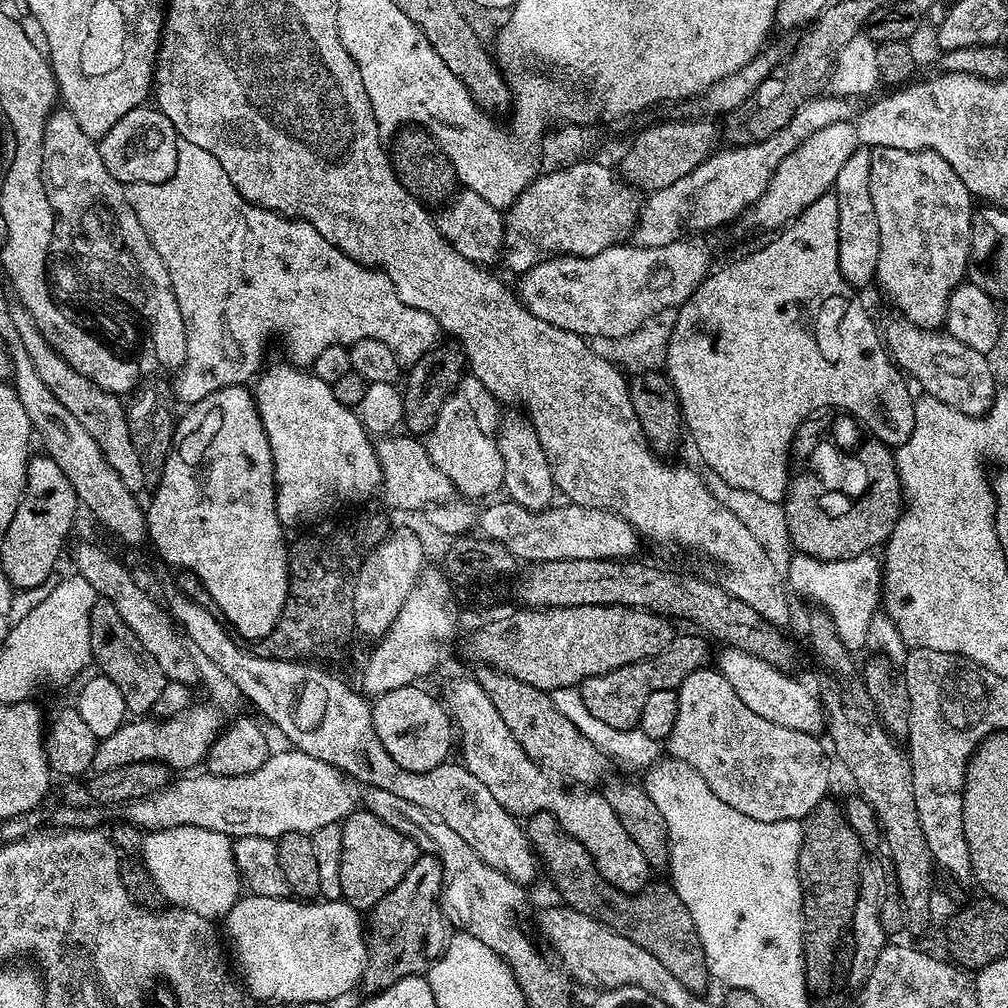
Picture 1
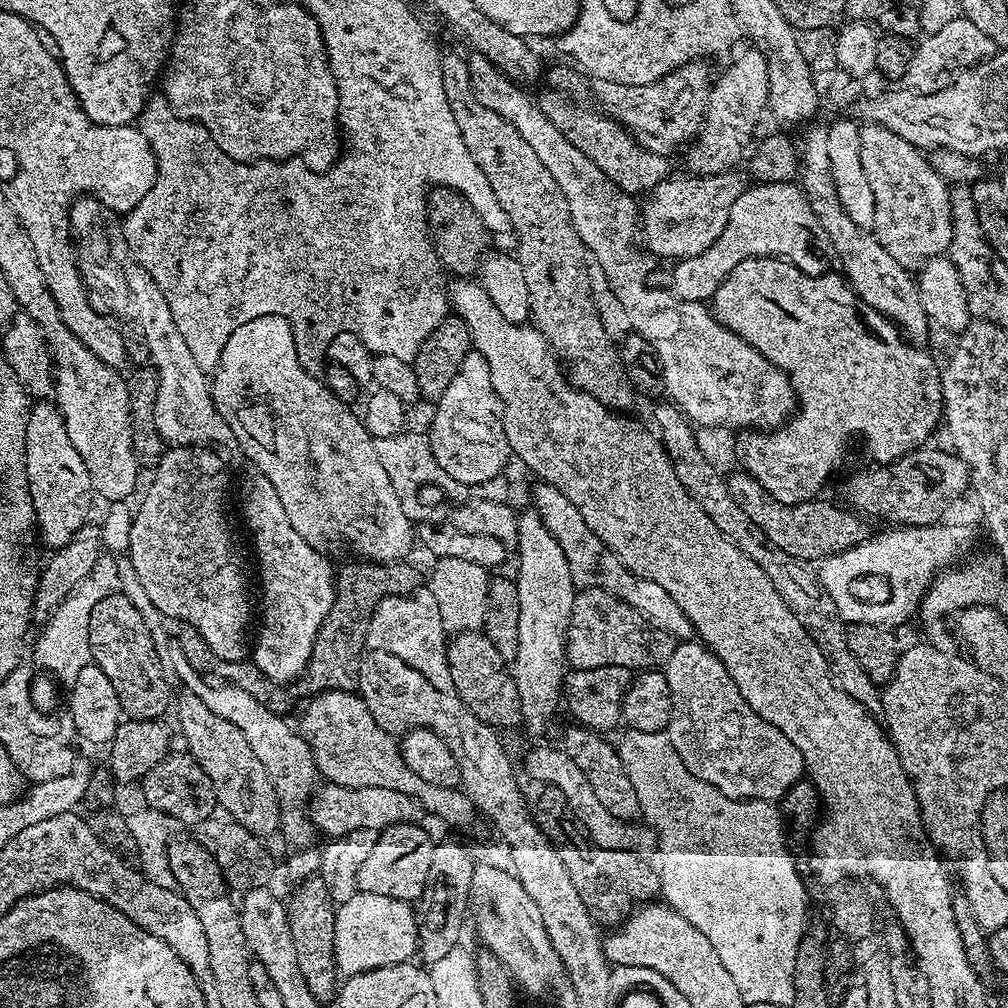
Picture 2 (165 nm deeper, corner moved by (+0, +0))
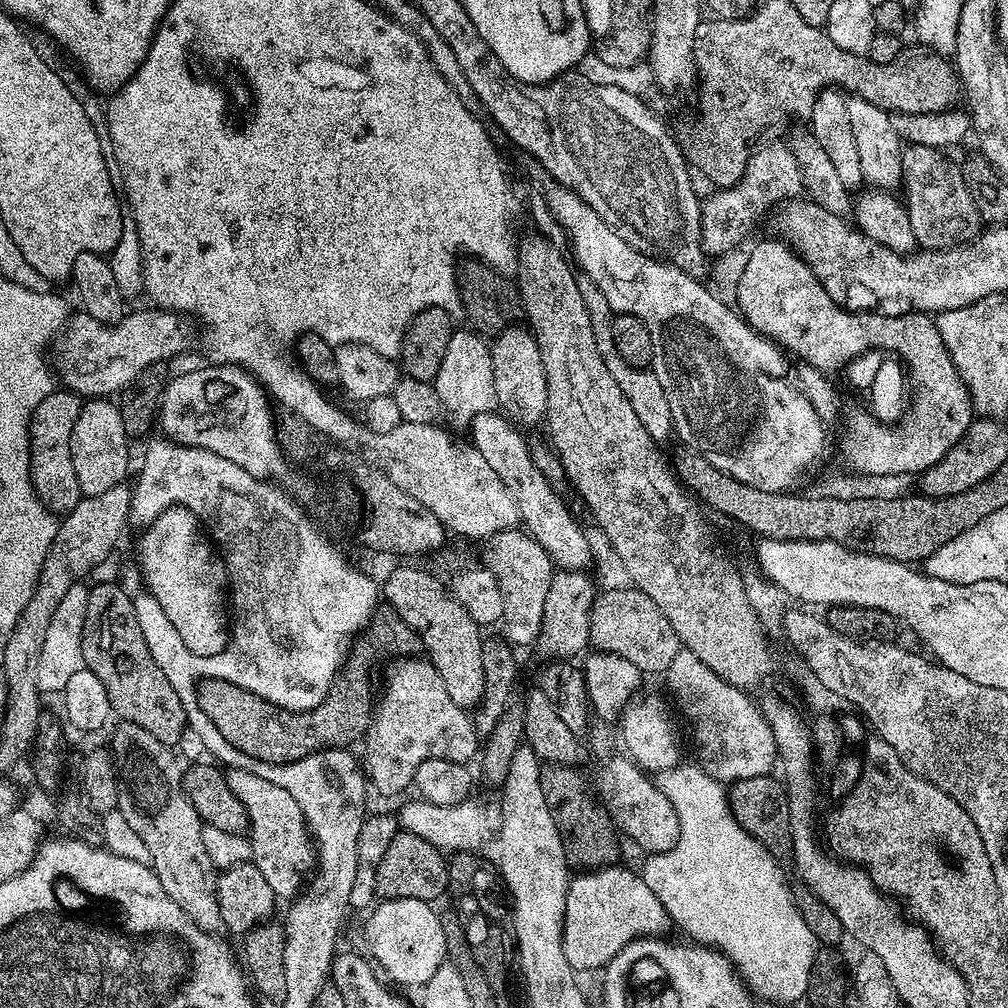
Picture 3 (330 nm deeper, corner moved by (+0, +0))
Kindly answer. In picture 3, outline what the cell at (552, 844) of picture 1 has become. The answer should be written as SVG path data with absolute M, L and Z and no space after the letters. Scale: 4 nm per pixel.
M548 764L542 771L542 795L546 797L546 806L550 806L554 814L554 822L558 826L558 834L562 838L562 846L569 865L576 870L610 868L619 861L616 859L620 856L621 837L618 835L617 825L608 815L608 809L601 805L590 787L589 778L587 780L580 770L571 764Z

